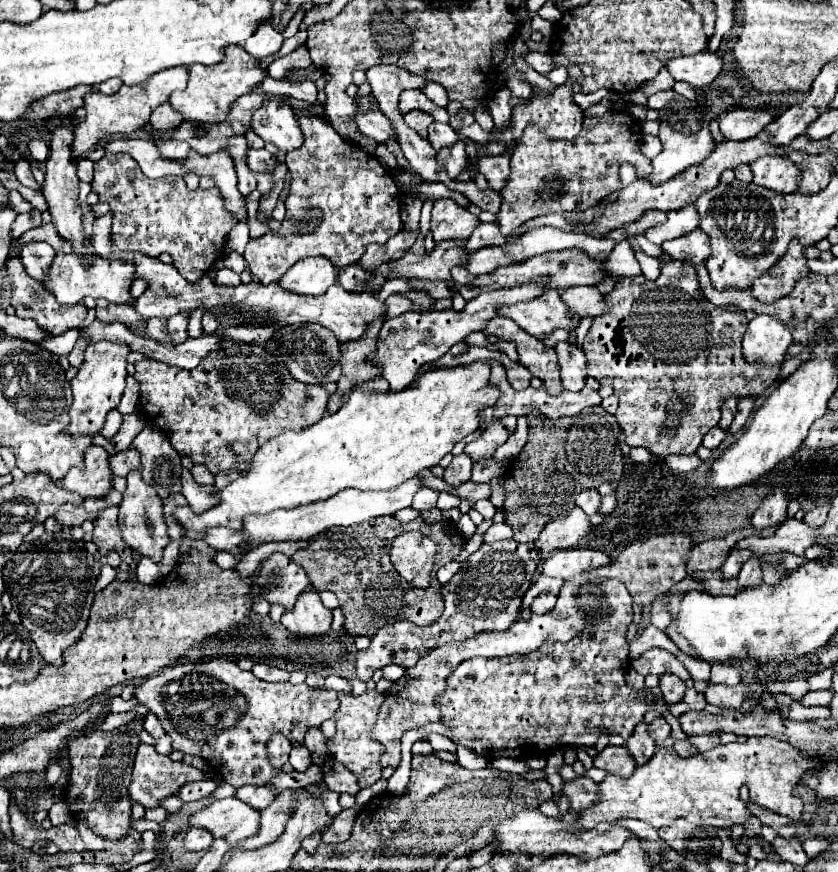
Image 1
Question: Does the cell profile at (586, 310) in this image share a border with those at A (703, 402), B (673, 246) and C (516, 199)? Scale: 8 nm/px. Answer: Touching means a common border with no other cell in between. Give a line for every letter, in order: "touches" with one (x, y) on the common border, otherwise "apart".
A: touches (607, 307)
B: apart
C: apart

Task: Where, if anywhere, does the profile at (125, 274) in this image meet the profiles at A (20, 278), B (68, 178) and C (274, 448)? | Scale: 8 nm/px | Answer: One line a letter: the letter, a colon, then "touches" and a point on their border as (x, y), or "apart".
A: touches (55, 296)
B: touches (78, 255)
C: apart

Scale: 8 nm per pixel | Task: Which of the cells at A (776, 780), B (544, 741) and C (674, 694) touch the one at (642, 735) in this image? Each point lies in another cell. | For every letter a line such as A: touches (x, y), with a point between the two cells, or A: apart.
A: touches (648, 759)
B: touches (633, 731)
C: apart

